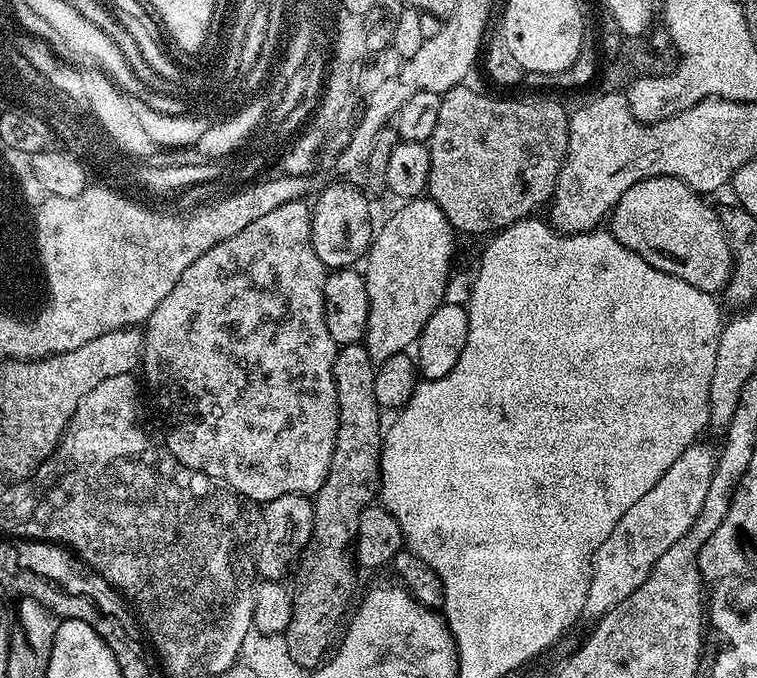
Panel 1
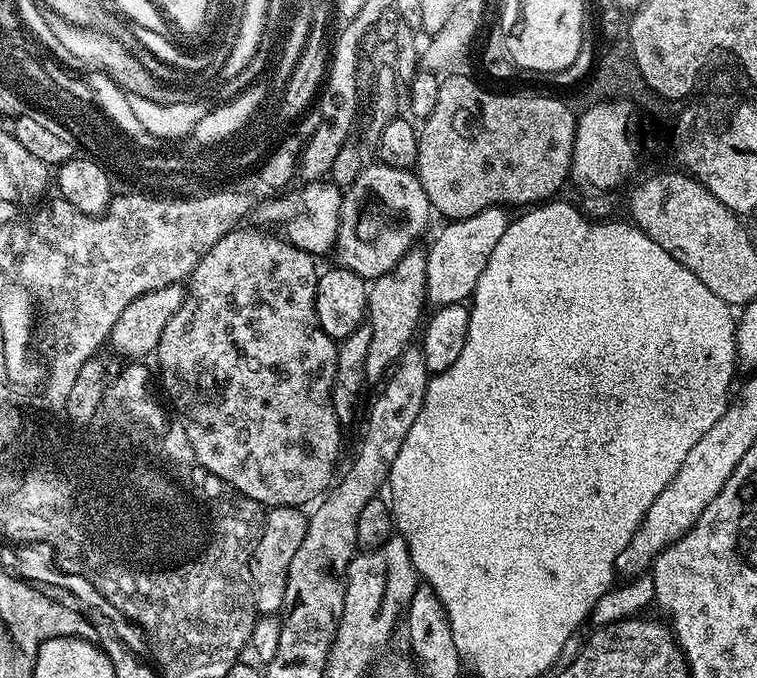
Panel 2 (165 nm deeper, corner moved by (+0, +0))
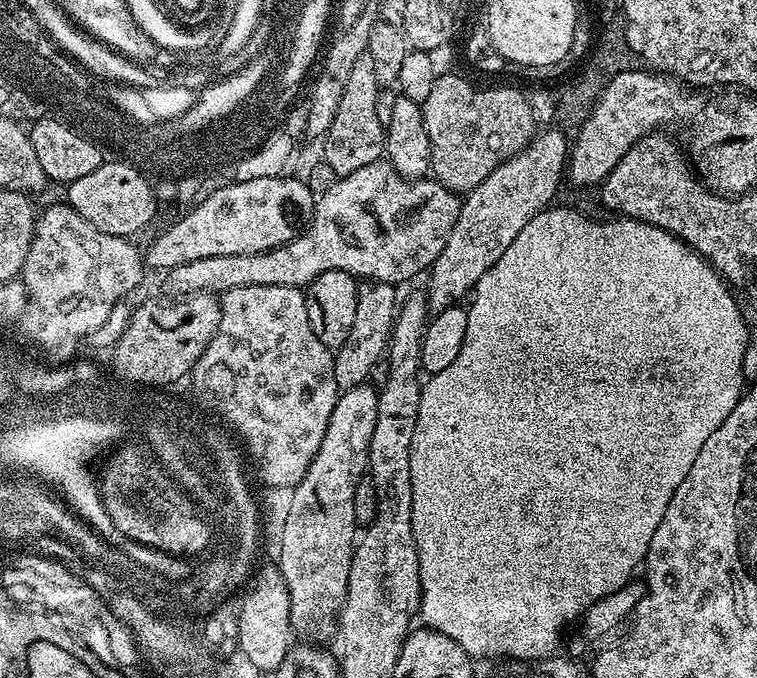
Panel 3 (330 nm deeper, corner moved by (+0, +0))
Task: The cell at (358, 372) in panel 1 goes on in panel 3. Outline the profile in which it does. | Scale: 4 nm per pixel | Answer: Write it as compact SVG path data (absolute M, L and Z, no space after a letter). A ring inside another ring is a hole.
M360 280L357 283L358 306L354 306L354 322L350 325L350 334L346 334L346 342L342 342L342 346L335 349L332 358L337 389L343 390L365 383L371 377L376 364L385 359L388 339L392 337L392 323L396 320L396 292L397 285L386 282Z

